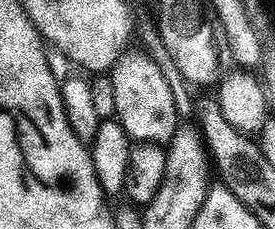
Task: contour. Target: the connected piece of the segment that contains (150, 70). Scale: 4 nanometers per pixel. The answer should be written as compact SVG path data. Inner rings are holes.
M128 56L111 71L111 78L112 98L117 102L115 117L133 143L171 142L176 135L177 126L181 125L182 118L176 111L176 94L172 91L167 76L150 59L132 59Z

